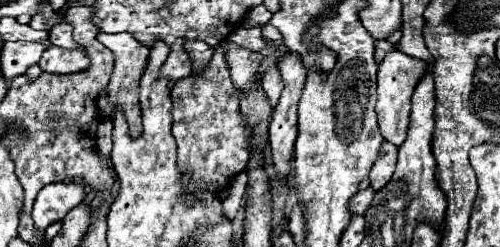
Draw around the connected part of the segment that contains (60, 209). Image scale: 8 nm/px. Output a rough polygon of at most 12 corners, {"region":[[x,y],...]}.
{"region":[[77,183],[41,189],[33,221],[39,231],[83,203]]}

